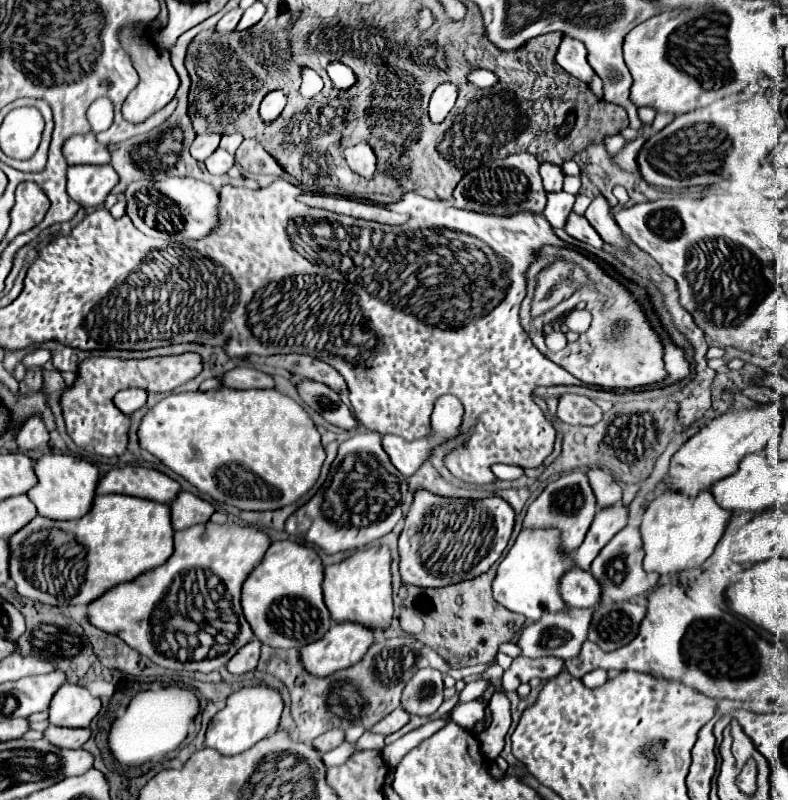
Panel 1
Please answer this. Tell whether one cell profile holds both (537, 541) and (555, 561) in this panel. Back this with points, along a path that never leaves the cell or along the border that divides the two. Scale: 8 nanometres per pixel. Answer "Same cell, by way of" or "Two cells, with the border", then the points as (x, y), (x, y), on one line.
Same cell, by way of (546, 551)

